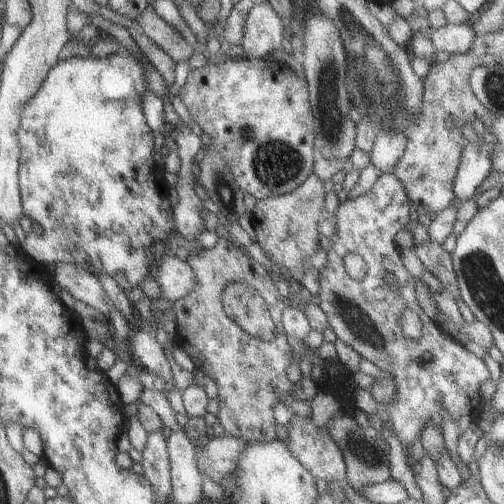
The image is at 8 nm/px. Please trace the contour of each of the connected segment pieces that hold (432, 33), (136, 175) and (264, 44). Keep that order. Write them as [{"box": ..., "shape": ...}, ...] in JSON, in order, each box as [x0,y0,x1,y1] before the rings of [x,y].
[{"box":[426,23,475,54],"shape":[[[445,23],[442,27],[426,31],[433,48],[445,50],[449,54],[466,53],[474,42],[475,33],[469,23],[452,25]]]},{"box":[16,48,177,293],"shape":[[[120,48],[115,53],[103,58],[72,56],[58,60],[47,71],[35,94],[28,98],[27,102],[24,102],[20,110],[19,126],[16,132],[16,141],[19,147],[17,174],[22,213],[31,222],[41,226],[41,234],[45,240],[43,244],[37,244],[37,250],[33,246],[23,246],[18,249],[39,264],[71,263],[91,274],[106,274],[125,293],[136,286],[141,288],[145,277],[151,274],[148,268],[152,259],[149,256],[151,255],[155,259],[157,251],[168,246],[167,236],[177,234],[172,227],[172,208],[165,194],[167,187],[162,175],[163,168],[152,158],[153,133],[145,122],[140,105],[140,97],[142,92],[146,90],[143,74],[145,74],[145,69],[139,63],[139,59],[133,53],[126,51],[125,48]]]},{"box":[240,2,285,59],"shape":[[[265,2],[258,5],[253,5],[244,16],[242,24],[242,35],[240,45],[243,48],[243,57],[248,59],[266,58],[272,50],[283,50],[281,48],[282,32],[285,28],[281,26],[281,20],[277,13],[272,11],[270,5]]]}]

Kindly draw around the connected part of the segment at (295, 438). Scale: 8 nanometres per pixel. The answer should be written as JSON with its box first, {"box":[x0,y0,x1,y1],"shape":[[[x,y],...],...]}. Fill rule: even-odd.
{"box":[282,414,347,483],"shape":[[[294,414],[287,429],[288,436],[282,441],[295,460],[316,480],[330,483],[347,479],[341,451],[327,434],[324,425],[317,429],[310,417],[302,420]]]}

